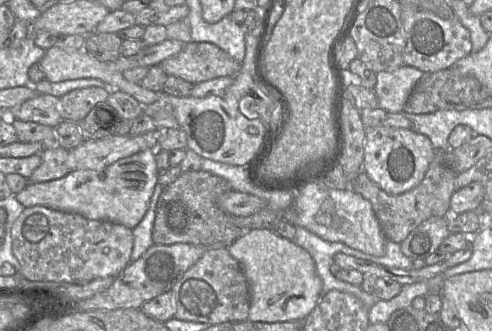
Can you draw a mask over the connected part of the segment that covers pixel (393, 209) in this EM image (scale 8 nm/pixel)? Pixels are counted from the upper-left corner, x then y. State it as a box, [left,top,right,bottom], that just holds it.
[351,150,457,243]

